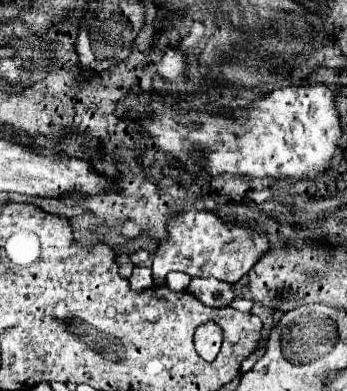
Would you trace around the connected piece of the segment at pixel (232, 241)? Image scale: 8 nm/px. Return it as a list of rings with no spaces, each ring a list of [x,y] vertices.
[[[185,212],[169,220],[169,238],[159,244],[153,258],[153,282],[161,284],[171,270],[189,274],[191,278],[217,278],[221,282],[237,284],[251,266],[269,248],[269,238],[261,230],[225,226],[217,216],[207,212]]]

